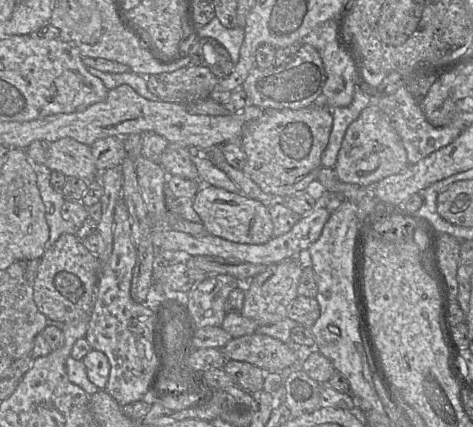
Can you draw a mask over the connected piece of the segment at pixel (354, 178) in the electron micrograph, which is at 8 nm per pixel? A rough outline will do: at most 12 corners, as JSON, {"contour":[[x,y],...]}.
{"contour":[[371,103],[347,128],[334,170],[373,186],[408,165],[401,138]]}

